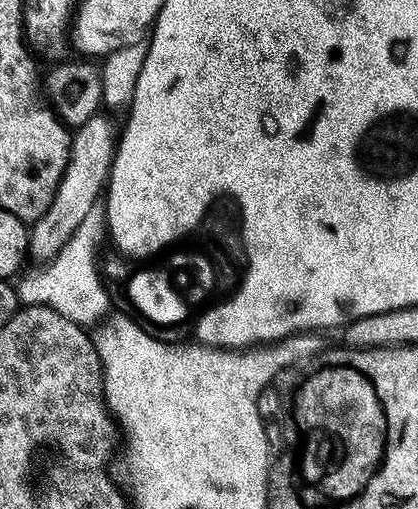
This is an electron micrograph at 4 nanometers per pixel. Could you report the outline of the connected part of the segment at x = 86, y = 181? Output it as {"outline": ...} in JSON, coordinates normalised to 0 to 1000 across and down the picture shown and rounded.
{"outline":[[[256,222],[213,230],[203,246],[177,251],[170,269],[170,308],[160,332],[141,352],[136,379],[117,403],[117,411],[69,446],[69,501],[77,511],[93,509],[96,519],[115,517],[136,505],[141,491],[175,466],[175,458],[203,434],[213,411],[239,397],[256,356],[266,348],[266,326],[275,314],[280,287],[280,242]]]}

